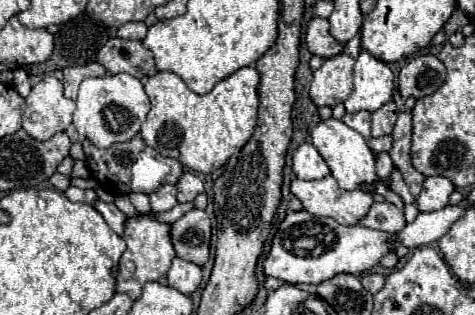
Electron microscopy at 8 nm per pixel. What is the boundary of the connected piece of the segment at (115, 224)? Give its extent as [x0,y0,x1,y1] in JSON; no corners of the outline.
[94,202,128,236]

